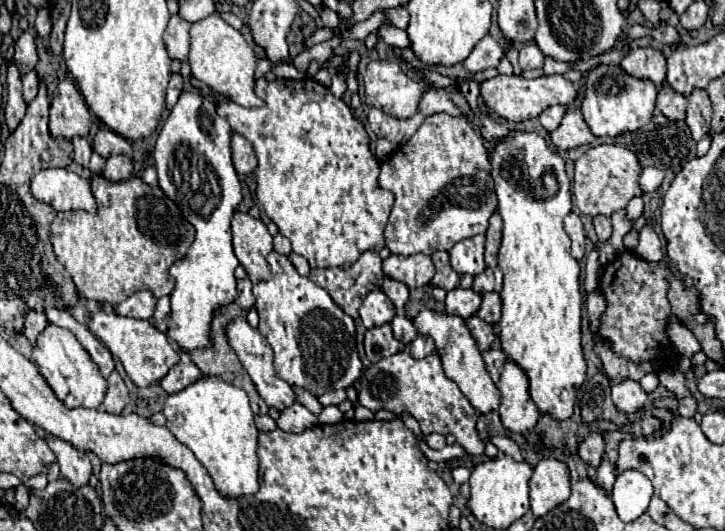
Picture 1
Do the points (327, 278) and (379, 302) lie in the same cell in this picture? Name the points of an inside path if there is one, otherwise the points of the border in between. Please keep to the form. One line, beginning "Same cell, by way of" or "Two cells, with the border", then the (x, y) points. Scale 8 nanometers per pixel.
Two cells, with the border (360, 319), (359, 307), (361, 307), (363, 299), (371, 291), (382, 288)

